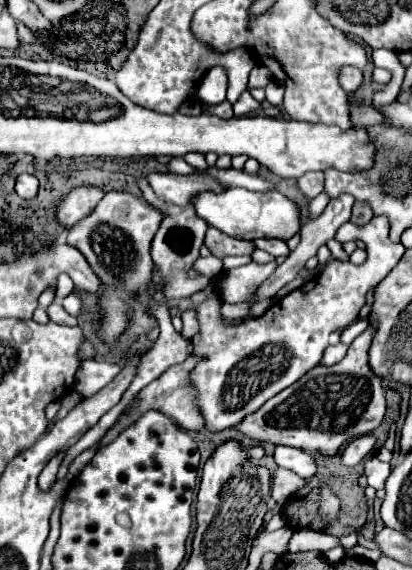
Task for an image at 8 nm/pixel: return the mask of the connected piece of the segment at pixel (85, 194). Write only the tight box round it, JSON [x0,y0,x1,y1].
[57,187,103,227]

